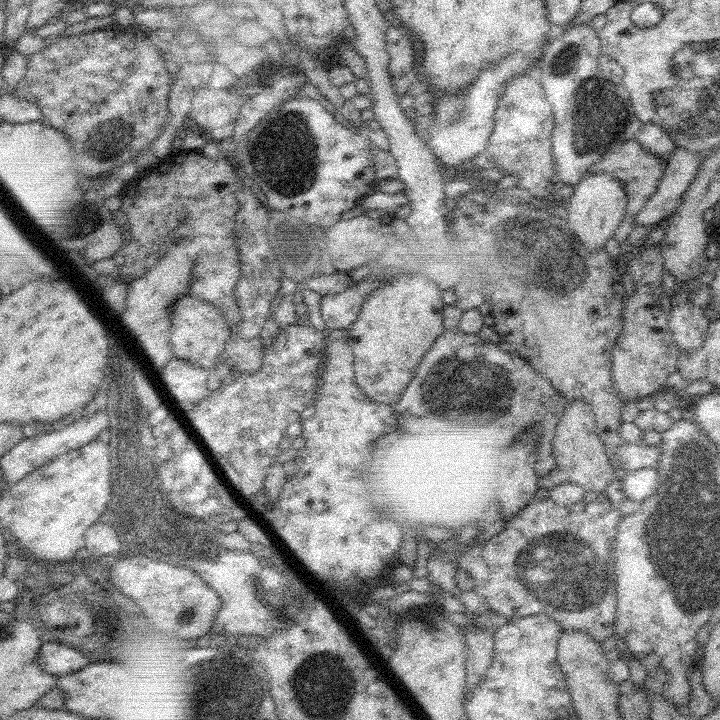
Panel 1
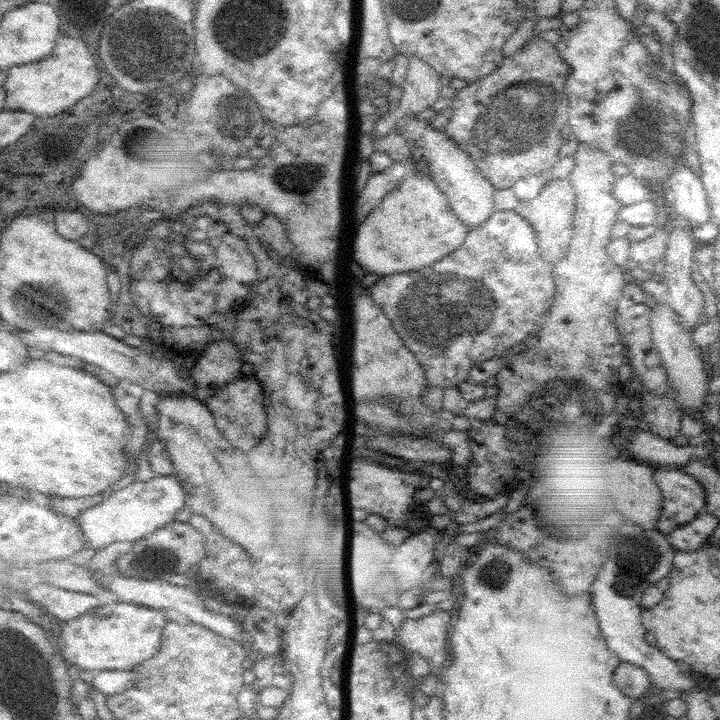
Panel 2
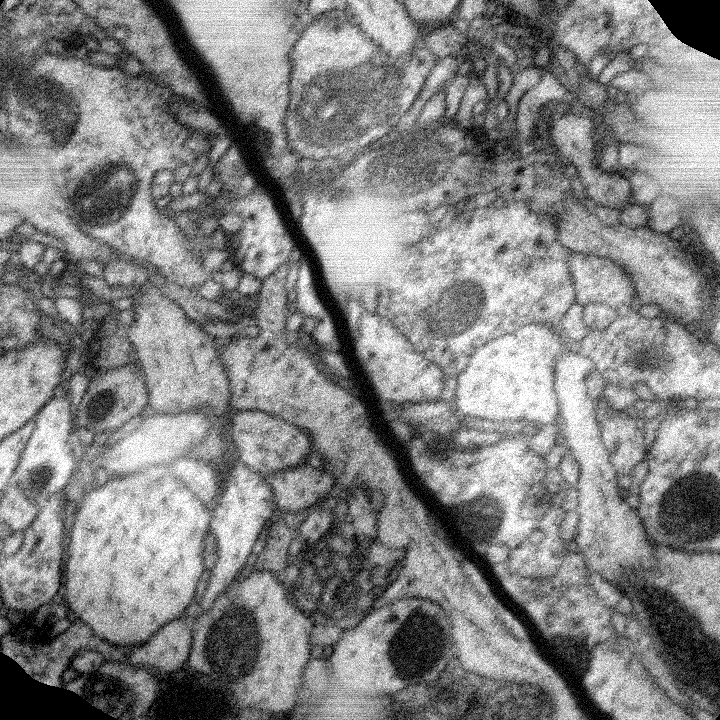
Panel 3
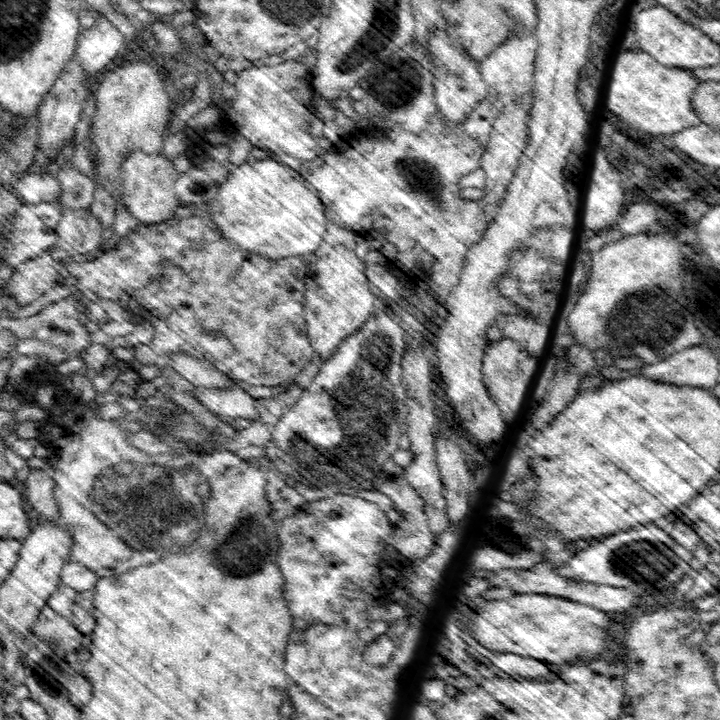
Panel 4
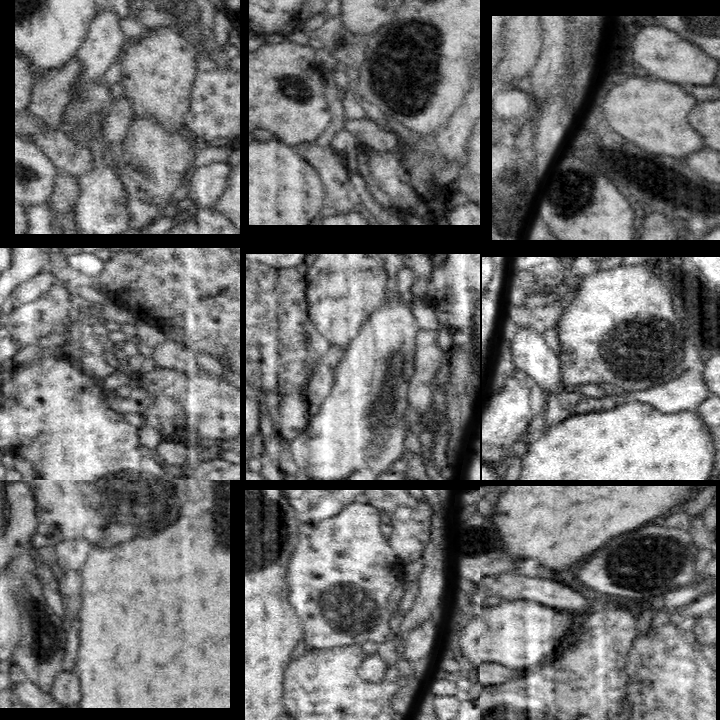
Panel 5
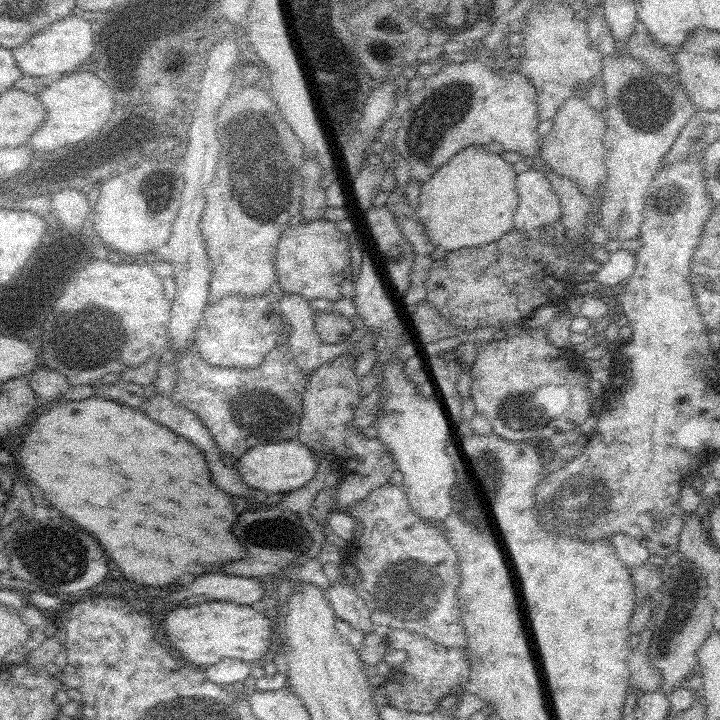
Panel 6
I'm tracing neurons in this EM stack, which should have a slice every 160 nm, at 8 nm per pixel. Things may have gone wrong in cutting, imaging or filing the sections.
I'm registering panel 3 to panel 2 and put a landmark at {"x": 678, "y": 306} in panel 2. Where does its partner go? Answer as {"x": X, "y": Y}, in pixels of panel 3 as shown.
{"x": 580, "y": 125}

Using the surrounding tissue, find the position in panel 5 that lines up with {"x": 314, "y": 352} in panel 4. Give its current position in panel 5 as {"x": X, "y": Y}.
{"x": 323, "y": 366}

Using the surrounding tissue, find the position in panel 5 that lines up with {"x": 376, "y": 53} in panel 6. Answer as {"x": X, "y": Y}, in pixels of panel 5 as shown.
{"x": 353, "y": 37}

